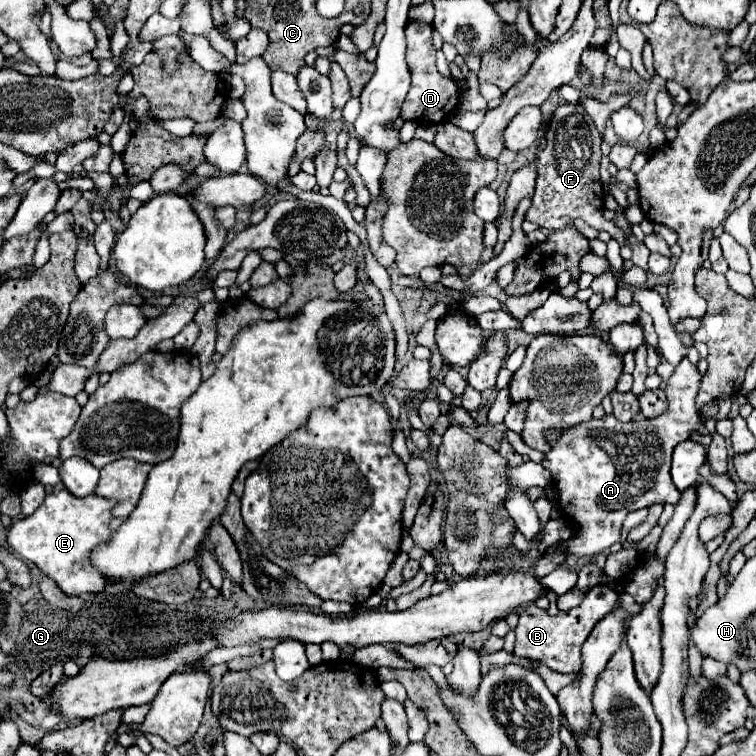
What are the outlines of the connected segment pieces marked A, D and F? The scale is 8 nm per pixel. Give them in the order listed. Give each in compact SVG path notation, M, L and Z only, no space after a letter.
M687 358L675 366L673 376L667 380L667 400L669 406L659 418L641 418L641 420L631 420L631 422L619 422L613 414L607 414L603 418L591 418L585 424L571 426L571 430L547 430L547 442L551 450L543 458L543 466L551 472L553 476L553 488L557 492L557 504L563 512L563 518L573 526L573 536L569 540L561 540L553 546L547 548L545 554L565 554L565 556L577 556L577 558L589 558L597 556L605 550L609 550L611 544L621 540L621 528L623 520L631 510L647 508L651 504L677 504L681 492L675 488L669 466L671 466L671 454L673 448L681 442L687 440L689 432L701 428L701 414L695 406L695 398L699 392L699 382L701 374L697 366L693 366Z
M409 22L407 30L407 64L411 68L411 88L401 106L401 116L413 122L441 122L447 120L449 114L459 106L459 88L453 80L441 76L435 68L435 48L431 42L431 26Z
M563 104L555 110L547 126L547 146L539 152L537 184L533 204L527 212L527 220L547 230L559 230L573 224L575 218L583 218L597 230L607 230L619 244L625 242L623 232L615 228L611 220L603 218L603 184L599 180L601 162L601 134L581 104Z

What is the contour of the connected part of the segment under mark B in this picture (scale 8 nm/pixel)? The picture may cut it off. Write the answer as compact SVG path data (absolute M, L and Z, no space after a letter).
M595 586L591 588L583 602L579 606L575 606L569 612L559 612L557 616L551 616L547 610L531 604L527 608L521 610L519 616L519 624L515 628L517 634L517 642L515 642L515 656L525 656L525 658L533 658L533 660L541 660L545 662L551 670L561 672L561 674L569 674L569 672L579 672L581 670L581 646L587 640L587 636L591 634L593 626L613 610L615 602L617 602L617 592L607 588L607 586Z

